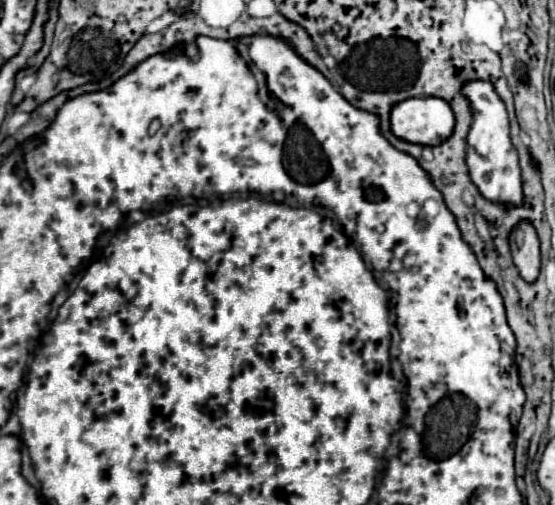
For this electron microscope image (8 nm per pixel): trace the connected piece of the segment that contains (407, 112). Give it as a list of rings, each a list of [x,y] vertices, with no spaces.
[[[408,98],[392,108],[392,132],[408,142],[438,146],[454,130],[454,112],[442,98]]]

